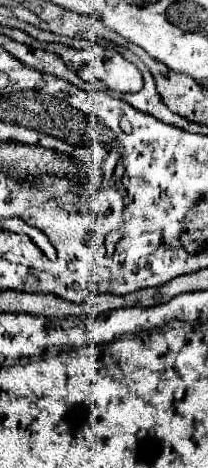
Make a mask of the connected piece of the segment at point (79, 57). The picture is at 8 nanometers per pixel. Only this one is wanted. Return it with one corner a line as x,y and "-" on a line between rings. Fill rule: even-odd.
53,44
51,52
59,54
63,62
77,72
83,80
103,80
105,86
117,92
139,92
143,88
141,72
135,64
125,60
117,50
93,44
89,48
69,48
63,44

